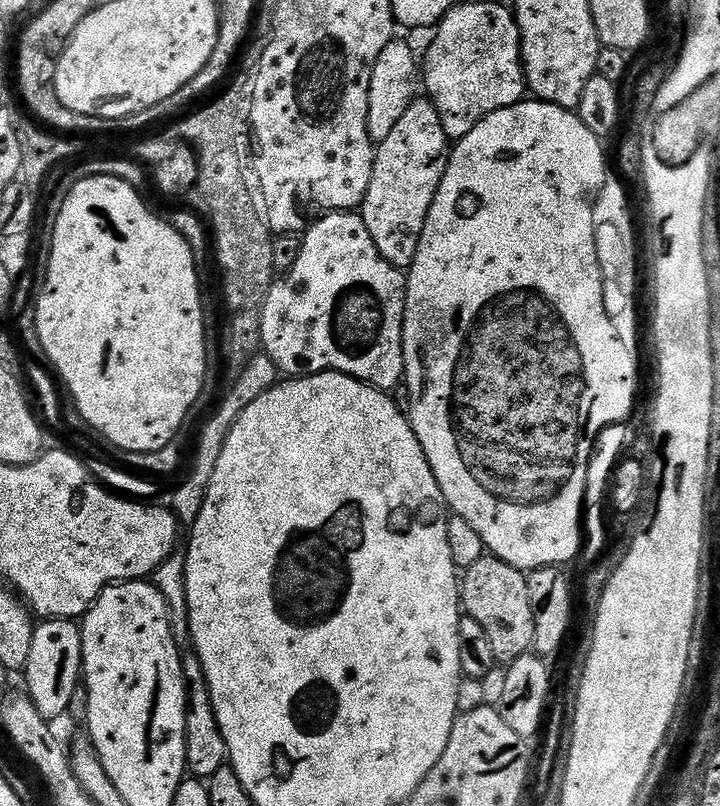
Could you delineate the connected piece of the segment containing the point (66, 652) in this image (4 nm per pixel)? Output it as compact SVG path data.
M45 619L33 627L30 658L22 676L28 679L26 694L45 718L67 713L74 690L81 687L83 667L82 628L76 620Z

